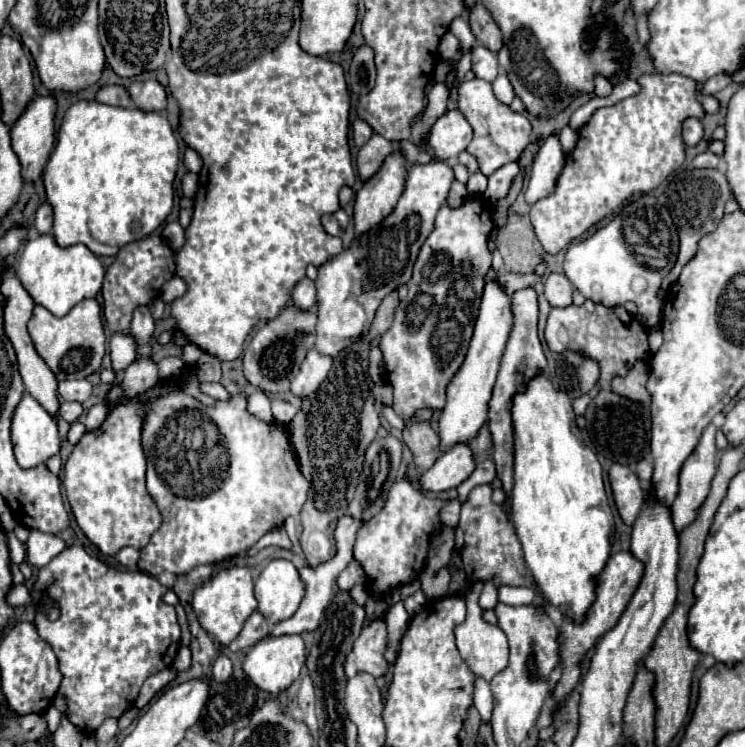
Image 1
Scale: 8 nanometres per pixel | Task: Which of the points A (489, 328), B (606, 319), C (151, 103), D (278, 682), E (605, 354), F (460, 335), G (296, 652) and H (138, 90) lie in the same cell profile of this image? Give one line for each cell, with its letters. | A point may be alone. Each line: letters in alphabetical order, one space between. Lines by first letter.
A
B E
C H
D G
F

